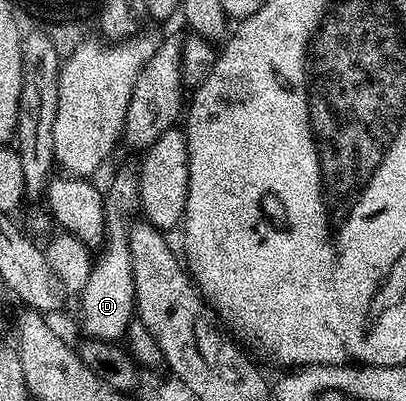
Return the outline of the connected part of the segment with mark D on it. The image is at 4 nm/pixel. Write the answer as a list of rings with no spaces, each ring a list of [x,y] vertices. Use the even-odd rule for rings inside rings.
[[[116,174],[104,196],[104,229],[106,241],[90,272],[90,280],[78,292],[80,298],[80,322],[88,338],[120,340],[128,333],[134,321],[136,297],[134,296],[134,272],[130,268],[130,244],[128,228],[140,200],[140,183],[137,175]],[[101,253],[101,254],[100,254]]]

